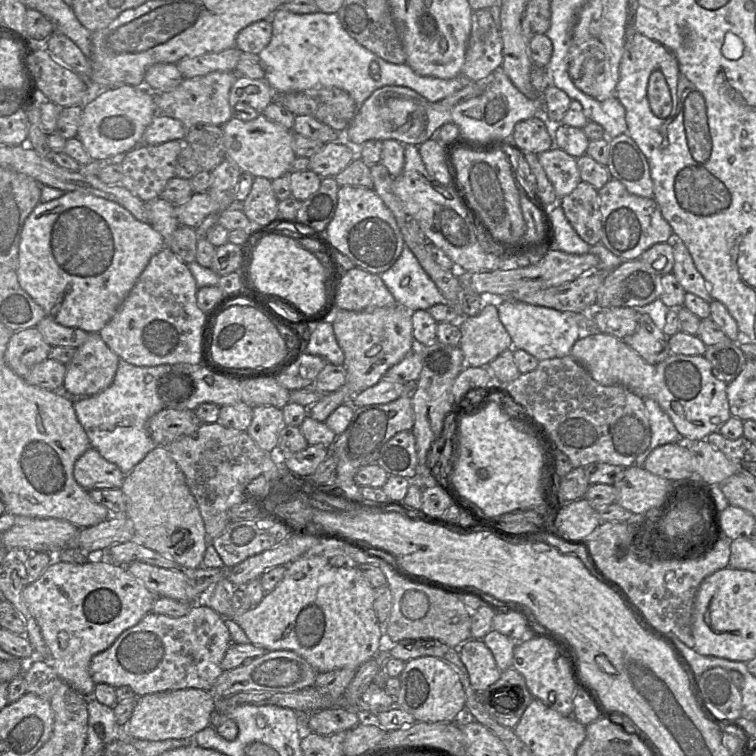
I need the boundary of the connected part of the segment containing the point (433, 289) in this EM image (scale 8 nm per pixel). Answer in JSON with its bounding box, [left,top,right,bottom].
[379,243,448,311]

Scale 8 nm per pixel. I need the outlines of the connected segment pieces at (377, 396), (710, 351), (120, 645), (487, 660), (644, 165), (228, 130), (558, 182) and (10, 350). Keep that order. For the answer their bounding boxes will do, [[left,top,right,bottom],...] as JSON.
[[351,379,412,407],[704,339,748,384],[89,603,231,696],[459,639,501,691],[607,134,653,198],[222,113,297,181],[537,146,581,201],[6,326,51,377]]

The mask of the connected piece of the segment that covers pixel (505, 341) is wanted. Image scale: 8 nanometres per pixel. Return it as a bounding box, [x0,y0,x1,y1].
[459,298,512,367]

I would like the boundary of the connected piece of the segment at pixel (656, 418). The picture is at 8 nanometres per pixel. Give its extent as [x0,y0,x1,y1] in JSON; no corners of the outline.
[634,398,684,467]

